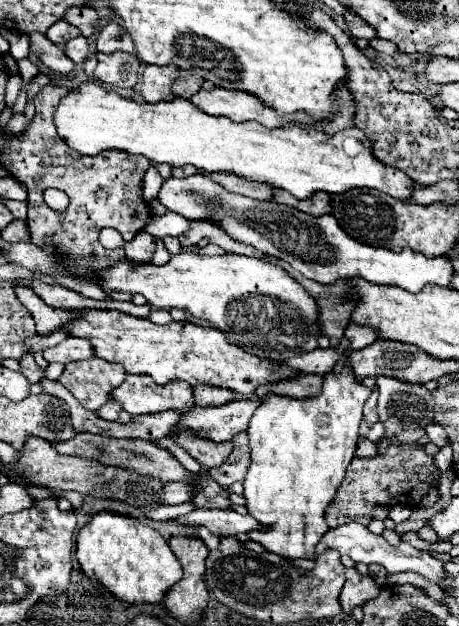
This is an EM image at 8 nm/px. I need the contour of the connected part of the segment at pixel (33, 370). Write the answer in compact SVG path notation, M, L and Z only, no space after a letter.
M25 354L25 356L23 356L23 360L21 360L21 368L23 368L25 378L27 378L31 384L37 384L37 382L45 376L43 370L35 364L35 360L33 360L31 354Z

